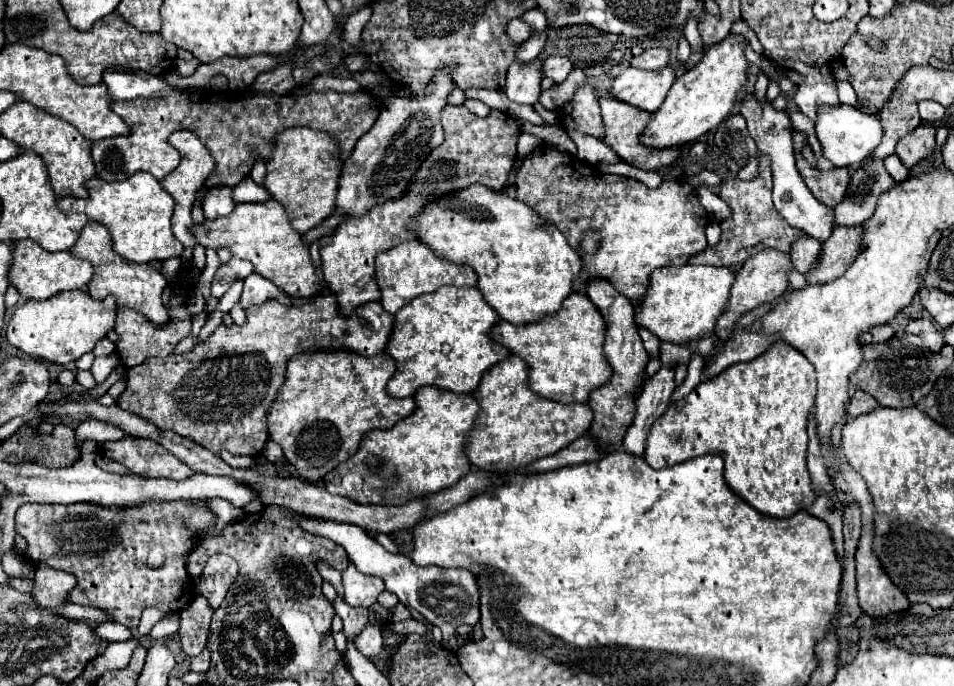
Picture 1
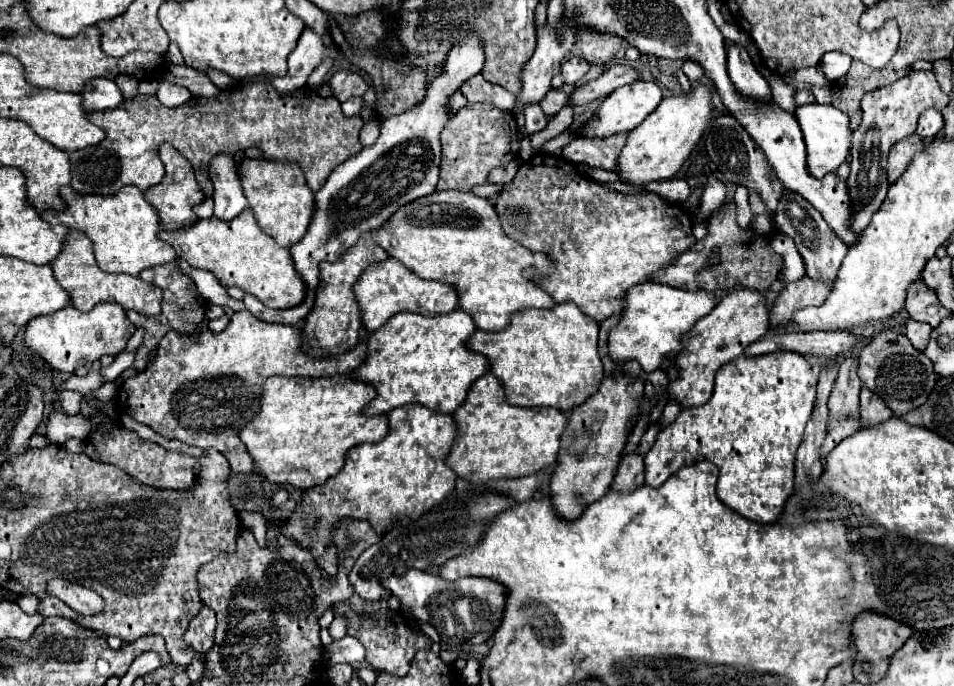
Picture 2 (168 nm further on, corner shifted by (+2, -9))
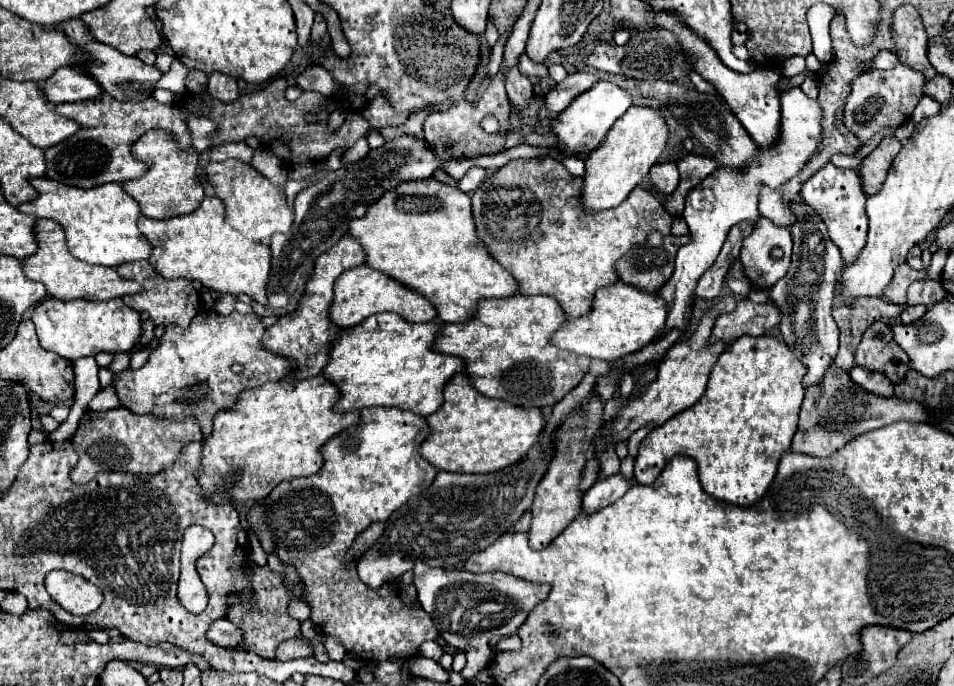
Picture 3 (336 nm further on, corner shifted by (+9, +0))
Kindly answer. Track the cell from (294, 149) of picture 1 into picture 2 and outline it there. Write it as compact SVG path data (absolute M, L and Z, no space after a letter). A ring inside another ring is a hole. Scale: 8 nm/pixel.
M245 157L239 163L237 171L243 193L249 201L249 209L257 217L259 229L269 233L269 237L273 237L281 247L291 247L293 243L297 243L305 235L315 207L313 203L315 195L307 187L301 167L297 163L277 163L267 159Z

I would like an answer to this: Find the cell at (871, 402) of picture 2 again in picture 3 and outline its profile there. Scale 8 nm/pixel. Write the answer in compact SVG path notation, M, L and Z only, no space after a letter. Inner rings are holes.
M854 366L850 370L850 378L854 380L854 384L858 384L860 388L864 388L866 392L870 394L876 394L876 396L884 396L884 398L892 398L894 394L894 388L890 382L886 382L880 372L870 372L866 368L860 368L860 366Z

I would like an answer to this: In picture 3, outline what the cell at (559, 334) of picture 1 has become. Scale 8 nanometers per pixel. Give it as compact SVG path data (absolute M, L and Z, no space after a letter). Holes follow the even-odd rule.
M516 294L512 298L498 300L482 300L478 304L478 312L474 320L462 324L444 324L442 332L438 332L436 350L452 356L460 356L466 362L466 372L472 376L478 392L490 398L500 398L518 406L554 406L558 404L578 382L588 374L590 358L580 356L568 350L560 350L550 342L550 336L568 320L560 302L552 296L522 296Z

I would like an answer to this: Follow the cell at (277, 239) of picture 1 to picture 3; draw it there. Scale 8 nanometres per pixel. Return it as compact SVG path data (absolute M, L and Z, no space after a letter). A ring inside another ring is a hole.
M204 198L204 202L186 216L168 220L138 220L140 232L152 242L154 250L148 262L164 278L200 280L204 286L222 294L248 294L252 300L266 304L266 288L270 278L270 246L244 238L226 222L226 206L220 198Z

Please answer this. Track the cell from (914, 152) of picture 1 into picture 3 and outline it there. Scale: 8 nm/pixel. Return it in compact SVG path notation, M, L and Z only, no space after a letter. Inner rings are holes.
M886 136L880 146L862 160L862 186L868 196L882 188L888 168L892 166L892 160L900 152L900 148L902 142L896 136Z

